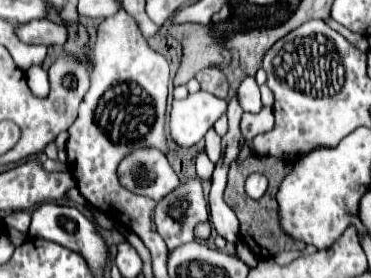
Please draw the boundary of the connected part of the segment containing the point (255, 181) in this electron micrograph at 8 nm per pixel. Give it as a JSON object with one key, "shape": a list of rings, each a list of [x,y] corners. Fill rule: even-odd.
{"shape":[[[251,174],[251,176],[247,178],[245,190],[247,190],[247,194],[249,194],[251,198],[259,200],[259,198],[267,192],[267,178],[261,176],[261,174]]]}

